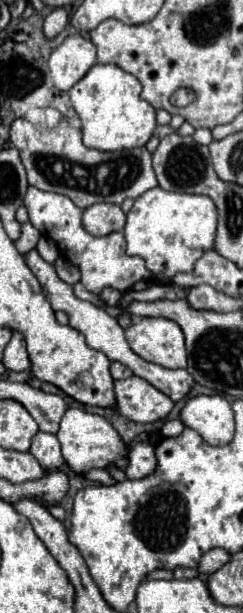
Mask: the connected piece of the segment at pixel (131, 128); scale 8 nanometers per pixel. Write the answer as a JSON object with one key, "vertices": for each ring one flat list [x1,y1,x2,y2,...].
{"vertices":[[94,64,88,74,72,86,70,100,82,120,84,144,88,148,118,152,146,146,156,128,156,108,140,98,142,84,116,64]]}

